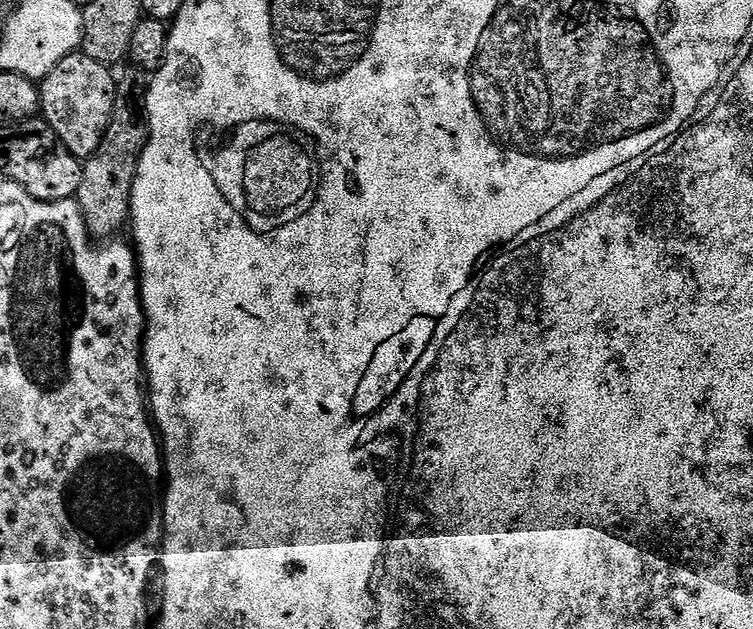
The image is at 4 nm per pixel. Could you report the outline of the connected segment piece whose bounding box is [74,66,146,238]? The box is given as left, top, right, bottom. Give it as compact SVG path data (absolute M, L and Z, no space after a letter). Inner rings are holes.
M131 67L115 69L116 101L102 142L94 155L83 161L80 185L75 194L76 205L84 216L89 233L96 238L110 238L120 227L125 227L132 202L132 178L136 170L138 153L146 136L142 119L142 101L146 91L145 77L135 76Z

